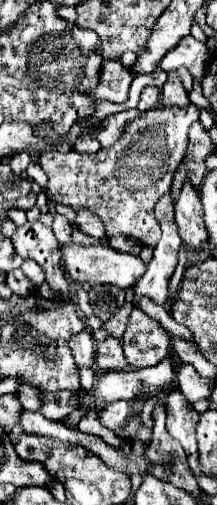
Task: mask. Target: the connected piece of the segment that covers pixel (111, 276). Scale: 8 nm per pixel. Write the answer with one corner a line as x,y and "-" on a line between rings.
68,243
68,245
60,245
60,253
62,253
62,263
64,263
64,273
76,281
76,283
88,283
88,285
116,285
126,289
128,285
134,285
142,273
146,271
146,265
140,261
138,255
130,255
130,253
120,253
108,245
76,245
76,243

